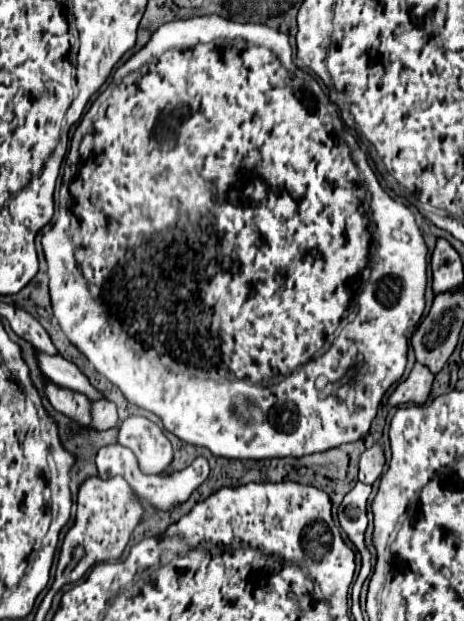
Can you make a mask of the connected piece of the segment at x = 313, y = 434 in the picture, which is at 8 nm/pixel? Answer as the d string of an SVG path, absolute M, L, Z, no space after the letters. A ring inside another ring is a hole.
M198 16L188 20L174 20L160 26L152 34L150 42L114 72L106 96L98 96L96 100L102 102L102 106L98 106L100 110L94 102L86 116L80 120L72 136L70 148L76 152L76 160L70 158L70 154L66 160L70 224L65 216L65 219L57 220L51 230L42 237L54 316L58 318L68 340L78 346L78 350L94 364L100 374L104 374L112 384L122 390L130 404L156 414L162 420L164 430L172 432L180 440L194 446L204 446L214 456L222 458L298 458L358 440L370 430L370 422L374 420L386 390L398 378L402 378L406 368L408 336L414 326L418 326L424 312L428 248L424 244L420 228L416 226L412 210L402 202L390 198L382 190L372 168L354 166L346 142L332 134L328 96L322 92L314 78L300 70L288 70L282 62L292 62L292 48L288 44L288 36L264 24L240 24L224 20L220 16ZM88 134L92 134L92 144L82 146L84 136ZM368 212L374 220L374 234L378 242L374 250L374 270L366 270L366 274L362 274L362 270L346 270L346 266L334 266L336 258L348 258L352 248L370 248L372 234L368 230ZM348 282L366 282L366 286L362 286L358 292L356 318L342 330L342 338L348 338L356 344L356 362L360 362L358 370L362 374L360 380L356 380L354 384L352 406L348 406L346 400L338 398L338 394L320 398L320 390L314 386L314 380L322 376L322 360L324 370L328 366L328 360L332 360L332 376L326 376L330 384L338 382L348 372L348 368L340 366L344 352L336 348L336 342L332 342L332 346L322 354L322 358L314 358L322 350L324 338L338 328L346 314L352 312L348 304Z

